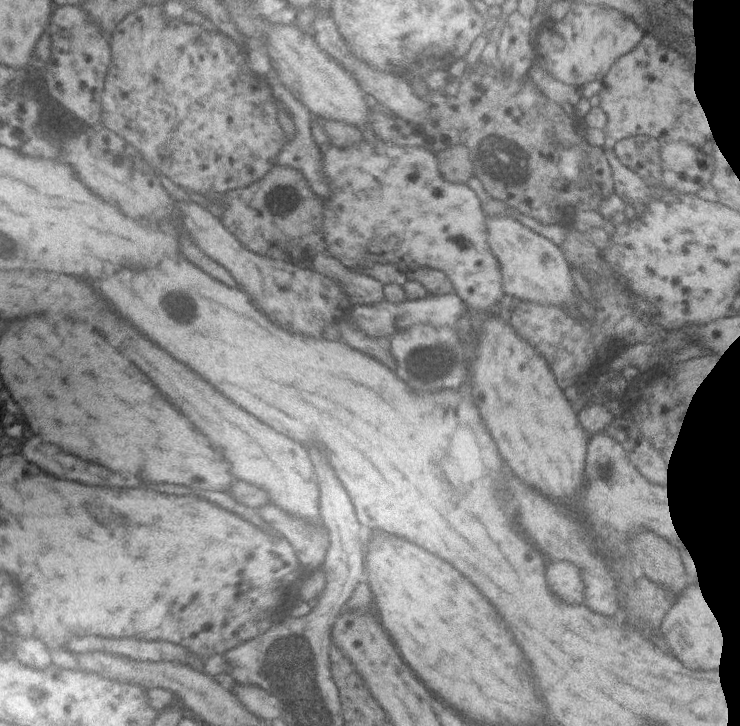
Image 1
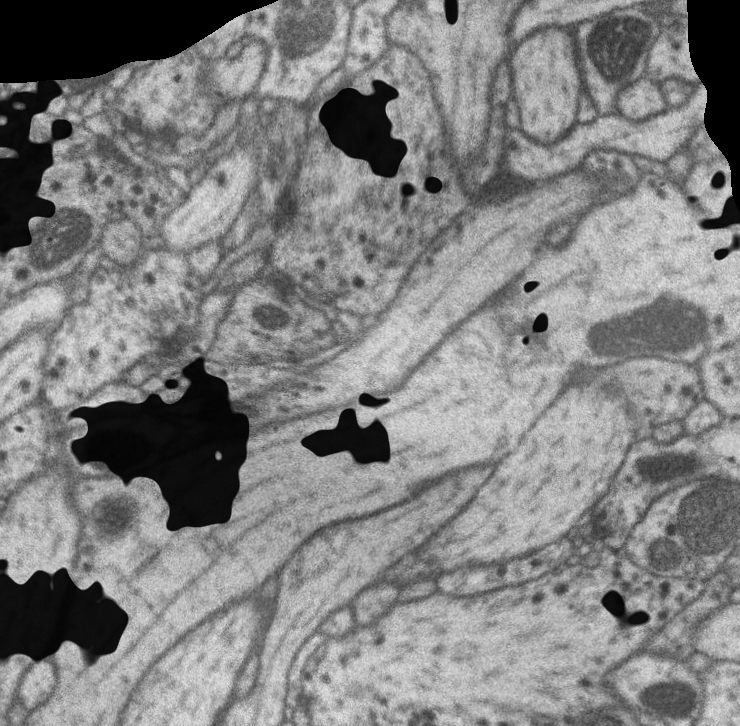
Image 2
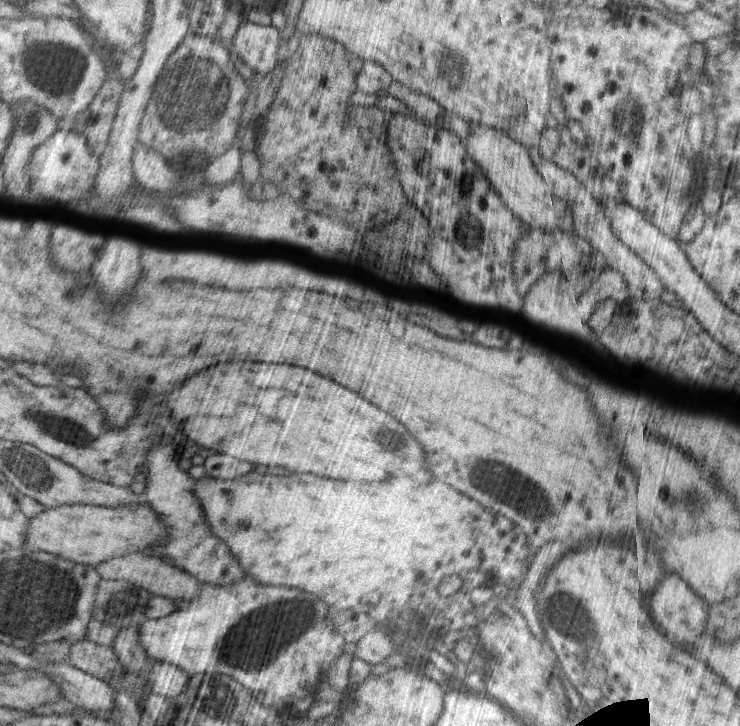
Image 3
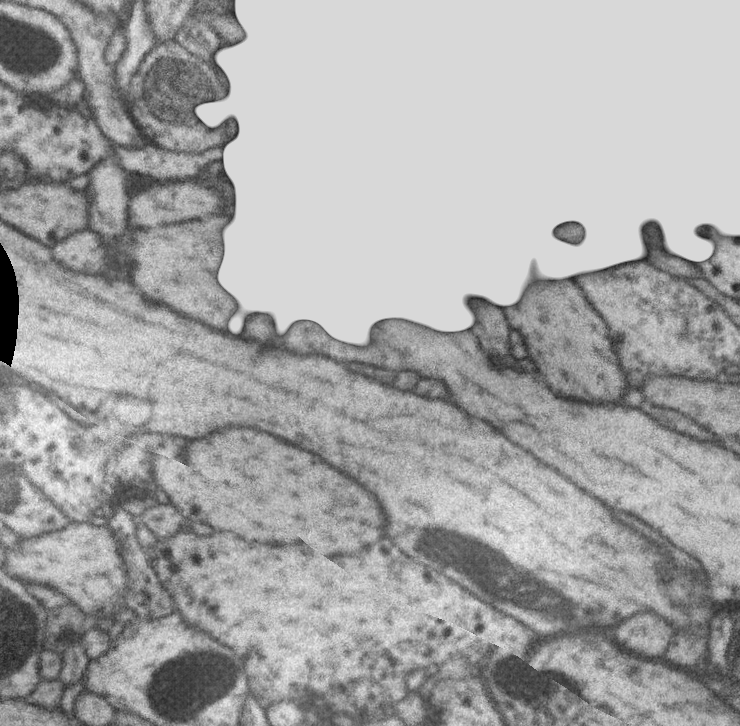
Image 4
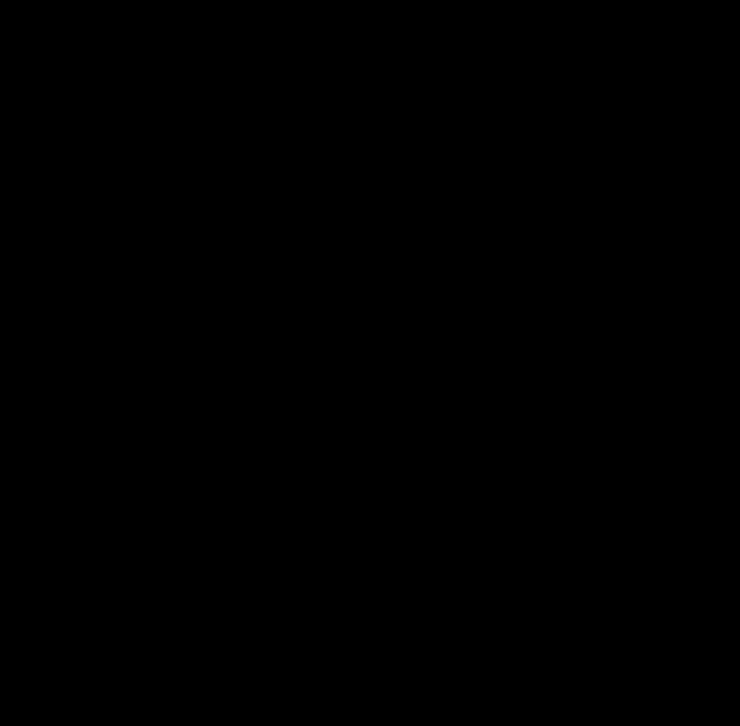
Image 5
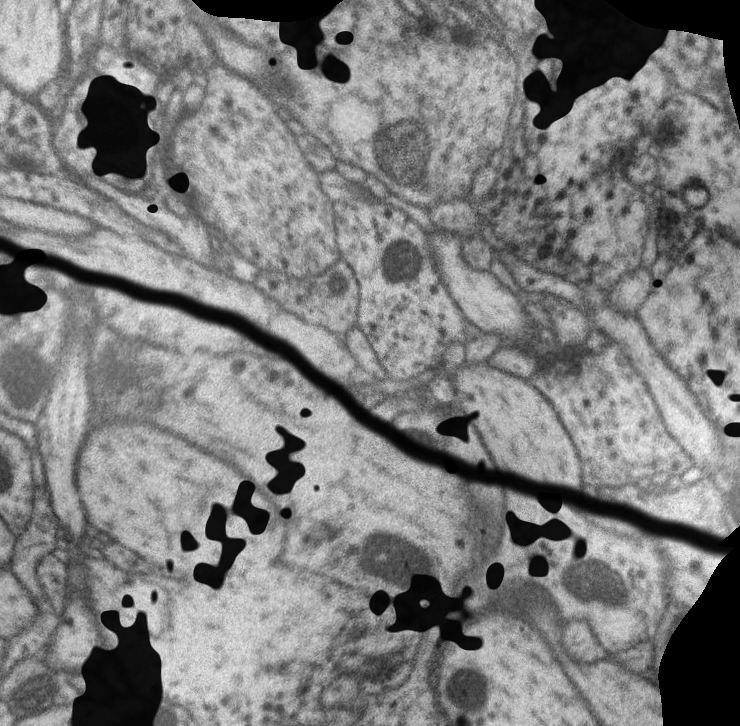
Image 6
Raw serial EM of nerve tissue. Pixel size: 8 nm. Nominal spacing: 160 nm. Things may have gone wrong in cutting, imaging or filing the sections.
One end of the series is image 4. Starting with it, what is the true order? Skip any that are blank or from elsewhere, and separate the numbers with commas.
4, 3, 6, 1, 2

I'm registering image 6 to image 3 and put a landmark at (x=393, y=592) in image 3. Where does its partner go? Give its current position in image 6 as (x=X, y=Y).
(x=260, y=711)

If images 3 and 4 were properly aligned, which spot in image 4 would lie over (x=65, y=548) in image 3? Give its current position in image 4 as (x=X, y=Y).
(x=22, y=576)

